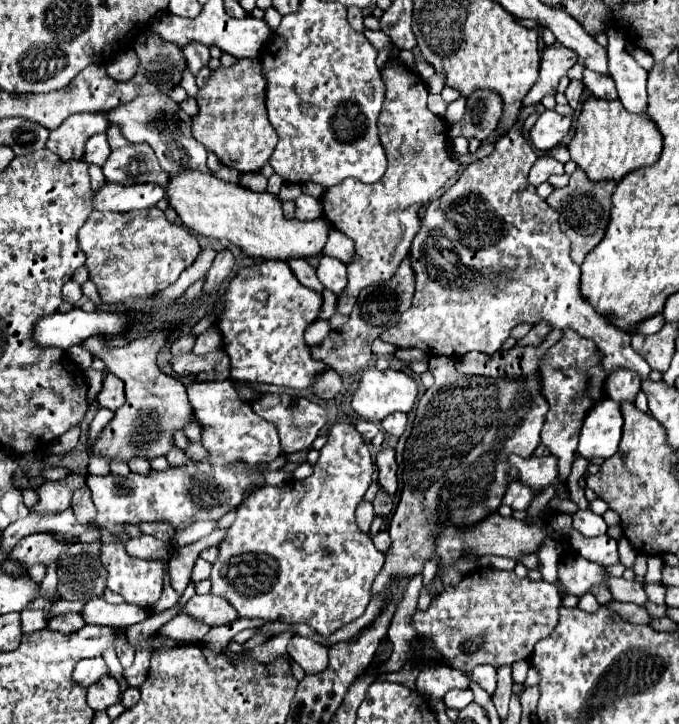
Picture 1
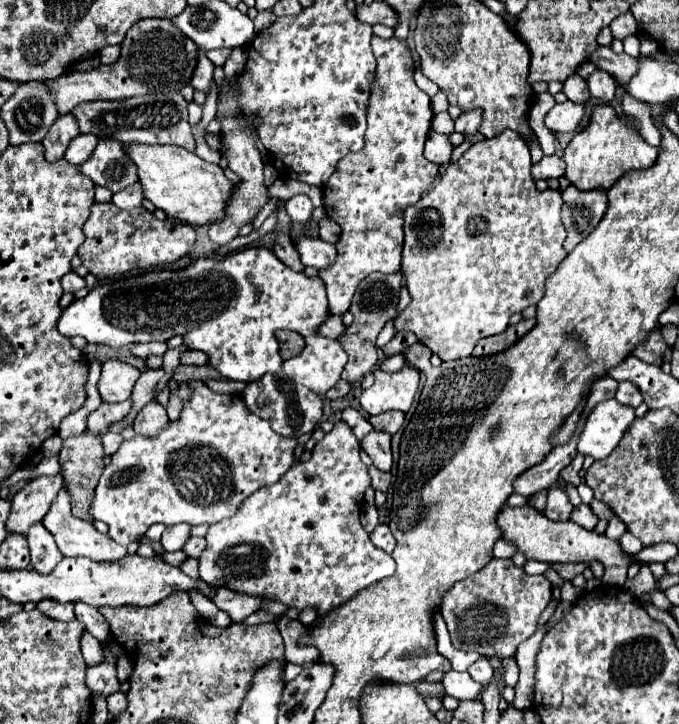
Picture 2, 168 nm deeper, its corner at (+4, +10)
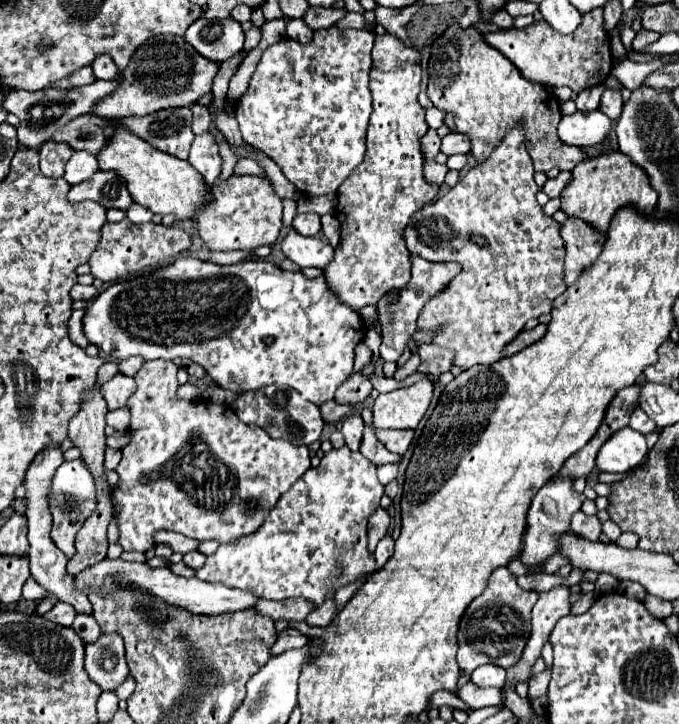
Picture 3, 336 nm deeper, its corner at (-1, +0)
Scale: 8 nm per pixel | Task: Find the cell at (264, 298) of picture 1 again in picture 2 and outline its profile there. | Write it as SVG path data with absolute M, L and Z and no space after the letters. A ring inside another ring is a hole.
M245 248L233 256L213 262L207 258L195 260L189 268L179 272L149 272L141 276L113 280L89 290L81 300L71 302L57 322L59 334L83 336L93 344L125 346L133 342L163 342L175 334L181 334L191 350L203 350L209 356L209 364L229 380L259 380L263 374L281 374L291 382L299 382L319 396L325 396L341 376L347 364L347 354L337 340L323 338L317 334L317 326L329 316L325 284L319 276L309 278L303 272L293 272L267 248ZM275 330L295 330L305 338L305 348L299 356L283 360L279 356L279 344Z

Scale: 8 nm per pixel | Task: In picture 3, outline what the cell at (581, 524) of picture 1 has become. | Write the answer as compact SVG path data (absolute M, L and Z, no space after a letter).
M576 512L572 516L572 524L570 524L570 534L574 536L580 536L580 538L588 538L592 542L598 540L602 532L602 524L596 516L588 516L584 512Z

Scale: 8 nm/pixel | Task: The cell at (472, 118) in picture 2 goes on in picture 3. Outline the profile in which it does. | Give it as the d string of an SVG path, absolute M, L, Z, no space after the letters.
M450 132L448 136L442 138L440 152L446 154L446 156L452 156L452 154L468 154L470 152L470 140L464 134Z

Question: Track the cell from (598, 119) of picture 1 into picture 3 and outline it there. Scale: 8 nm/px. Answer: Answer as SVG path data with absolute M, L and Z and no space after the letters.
M614 150L614 152L602 154L598 158L580 162L572 170L572 182L564 188L560 200L562 200L562 212L568 218L580 218L580 220L588 222L592 228L596 228L598 232L606 234L612 216L624 206L634 206L640 214L650 216L656 208L658 194L650 186L646 172L642 168L638 168L636 164L632 164L628 156Z

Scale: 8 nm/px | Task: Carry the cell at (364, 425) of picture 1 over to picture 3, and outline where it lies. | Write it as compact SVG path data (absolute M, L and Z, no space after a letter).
M348 416L342 424L342 434L344 442L350 450L358 450L360 440L362 440L362 430L364 430L364 420L360 416Z

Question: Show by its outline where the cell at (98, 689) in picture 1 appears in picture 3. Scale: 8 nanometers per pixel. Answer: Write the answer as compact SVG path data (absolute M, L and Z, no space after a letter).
M100 634L92 644L86 644L86 672L102 690L116 690L128 678L128 666L124 658L124 642L118 634Z

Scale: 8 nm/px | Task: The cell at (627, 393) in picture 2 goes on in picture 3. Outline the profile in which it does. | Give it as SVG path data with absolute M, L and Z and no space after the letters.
M636 408L632 412L632 416L630 416L630 428L636 430L636 432L640 432L640 434L650 434L650 432L658 430L656 424L654 424L654 420L648 418L642 408Z

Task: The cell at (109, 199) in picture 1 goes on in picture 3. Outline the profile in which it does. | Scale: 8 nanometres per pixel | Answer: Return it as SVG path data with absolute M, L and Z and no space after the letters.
M132 204L132 206L126 210L126 214L128 214L128 220L134 222L134 224L146 224L146 222L150 222L152 216L154 216L150 210L144 210L144 206L140 206L140 204Z

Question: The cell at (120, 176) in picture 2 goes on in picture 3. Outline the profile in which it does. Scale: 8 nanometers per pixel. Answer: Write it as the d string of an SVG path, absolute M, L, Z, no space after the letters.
M96 172L90 180L72 186L68 192L68 200L72 204L84 202L84 200L94 200L100 202L100 206L108 208L118 208L118 210L128 210L132 204L132 196L128 194L124 178L118 178L114 172Z

